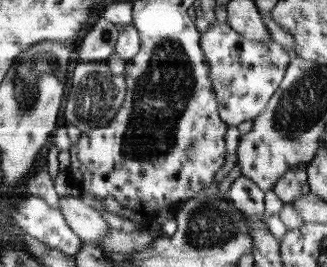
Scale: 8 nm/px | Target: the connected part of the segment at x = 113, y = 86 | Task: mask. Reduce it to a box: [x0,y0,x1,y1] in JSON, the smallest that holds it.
[64,62,126,132]

